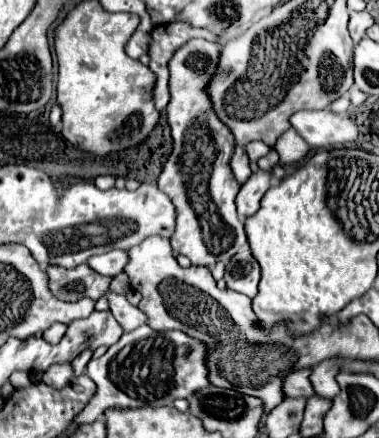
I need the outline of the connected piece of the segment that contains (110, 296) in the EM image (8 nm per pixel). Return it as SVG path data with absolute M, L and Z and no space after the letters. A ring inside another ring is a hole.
M105 292L103 296L105 296L105 298L107 298L107 302L109 302L111 314L113 314L113 316L115 316L115 320L123 326L123 330L125 330L125 332L135 330L135 328L139 328L141 324L145 324L145 320L147 320L147 318L145 318L145 314L143 314L137 306L129 304L125 296L115 294L115 292Z

